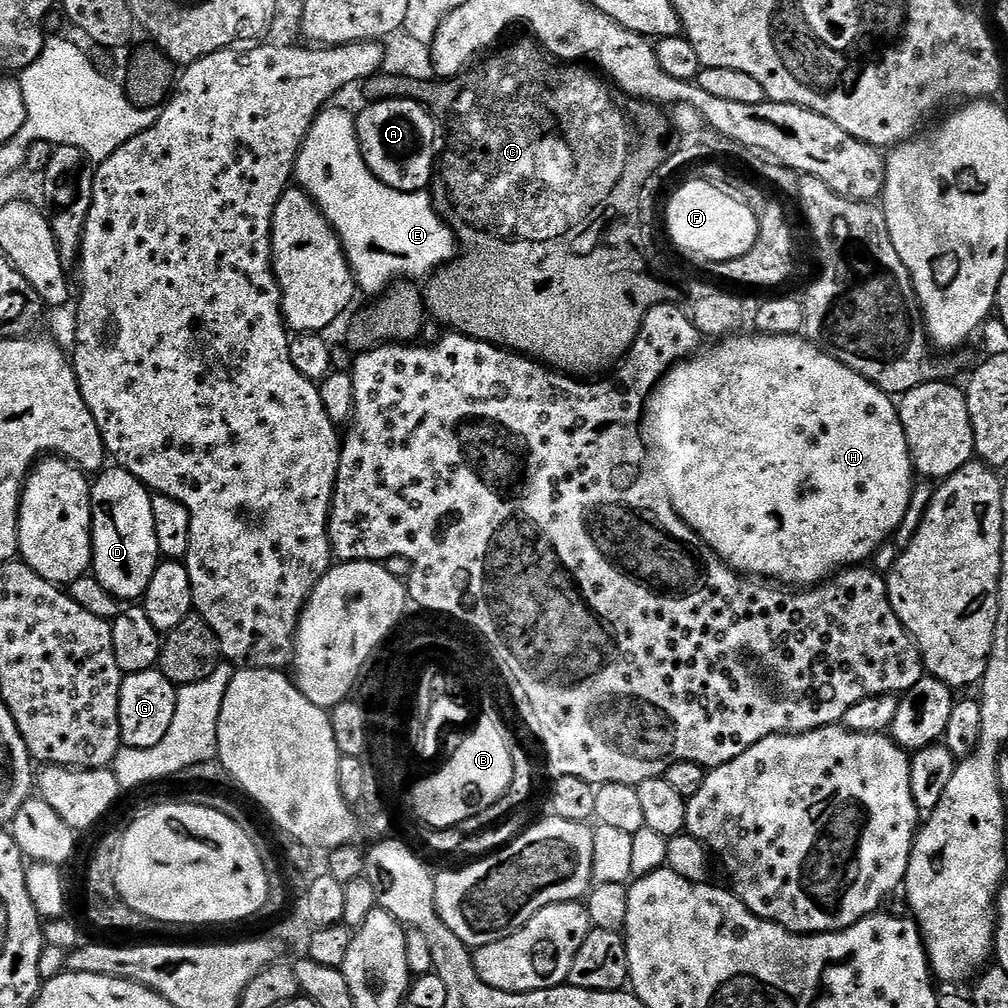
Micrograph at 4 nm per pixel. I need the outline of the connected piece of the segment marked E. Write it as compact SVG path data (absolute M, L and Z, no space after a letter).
M325 107L316 117L296 159L294 180L311 196L320 207L321 214L332 223L332 228L339 234L344 253L348 256L348 265L352 267L352 276L356 279L357 289L363 295L365 292L372 296L368 298L376 298L398 280L423 281L437 268L456 259L456 235L448 227L448 223L440 219L440 213L427 191L399 192L383 184L372 173L370 166L366 166L362 158L356 133L356 116L344 108L336 107Z

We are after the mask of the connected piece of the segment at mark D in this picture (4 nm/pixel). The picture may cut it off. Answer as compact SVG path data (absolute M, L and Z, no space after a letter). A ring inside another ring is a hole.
M119 466L105 467L92 484L90 572L122 602L136 602L143 597L146 586L150 586L150 578L154 578L156 565L162 559L158 534L154 534L152 498L153 493L141 480Z

